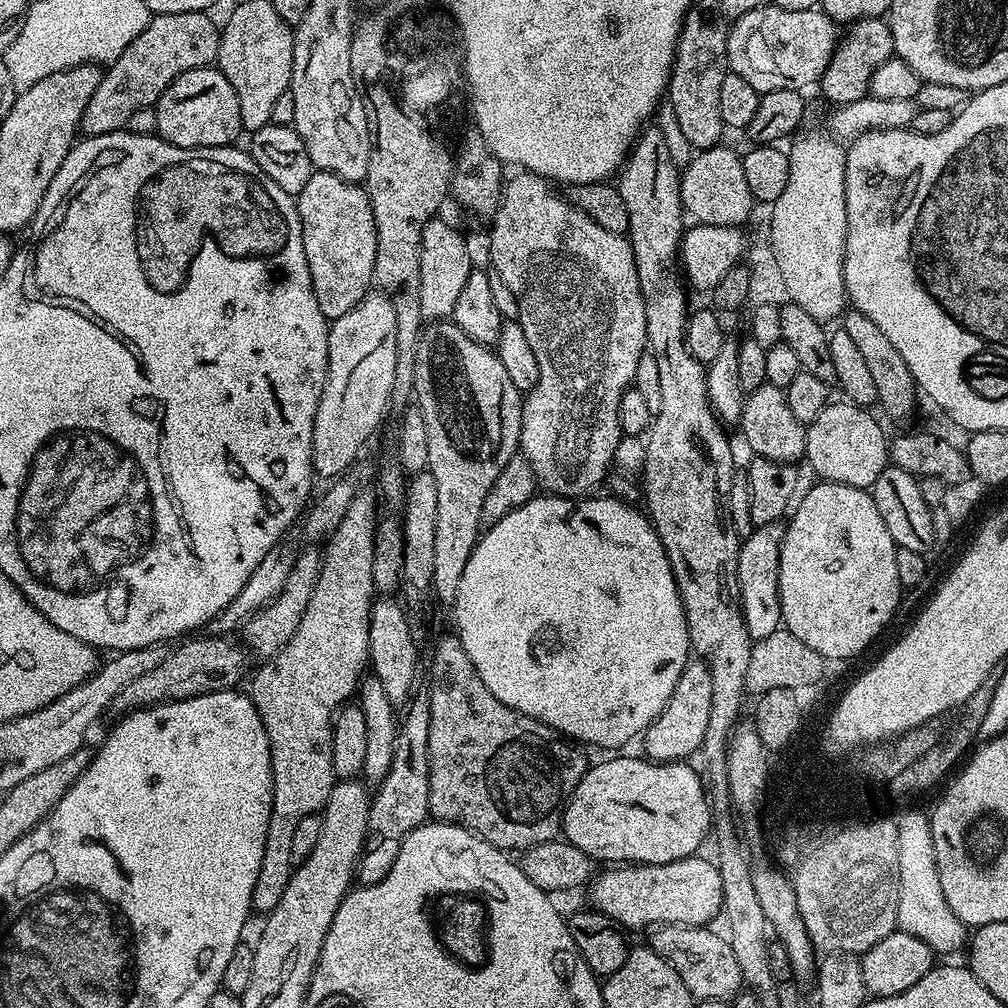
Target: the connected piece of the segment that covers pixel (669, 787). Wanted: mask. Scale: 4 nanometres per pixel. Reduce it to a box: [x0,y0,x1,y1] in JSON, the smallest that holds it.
[563,754,713,866]

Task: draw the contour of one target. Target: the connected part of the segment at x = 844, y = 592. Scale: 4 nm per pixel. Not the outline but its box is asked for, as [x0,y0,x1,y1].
[778,482,900,661]

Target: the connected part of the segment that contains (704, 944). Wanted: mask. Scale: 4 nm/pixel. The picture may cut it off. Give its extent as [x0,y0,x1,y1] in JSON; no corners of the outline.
[650,924,745,1001]

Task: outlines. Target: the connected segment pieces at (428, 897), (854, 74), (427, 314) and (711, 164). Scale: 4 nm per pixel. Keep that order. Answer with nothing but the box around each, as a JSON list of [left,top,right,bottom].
[[422,886,494,973],[818,16,896,106],[420,218,474,322],[680,144,754,227]]

